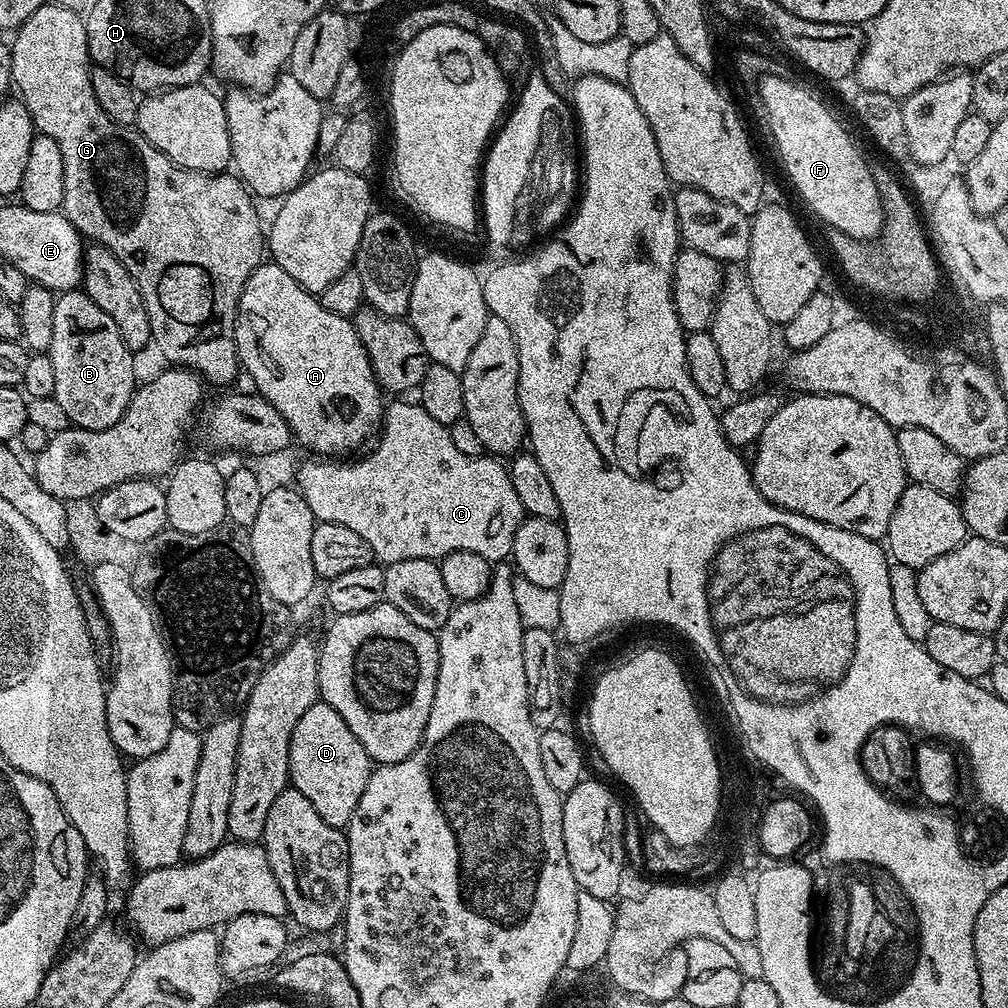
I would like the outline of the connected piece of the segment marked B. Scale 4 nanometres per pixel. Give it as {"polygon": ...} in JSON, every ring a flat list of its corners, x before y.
{"polygon":[[82,290,62,292,56,296,56,305,54,306,54,338,52,339,50,355,54,362,54,396,58,402,58,406,62,406,62,410,66,410,66,418,68,419,69,425,77,428,85,428,86,430,106,430,110,426,114,426,114,422,118,422,118,418,122,418,122,414,130,402,132,393,135,392,138,387,136,364,132,361,134,352,133,349,126,346,126,342,122,342,122,334,118,334,118,326,114,326,114,321,111,320,110,314,106,314,106,310,98,310,95,302]]}

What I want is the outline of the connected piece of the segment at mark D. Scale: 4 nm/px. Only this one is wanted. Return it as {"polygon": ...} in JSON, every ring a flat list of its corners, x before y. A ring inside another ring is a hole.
{"polygon":[[317,702,298,718,298,726,294,726,294,734,290,738,290,758,288,759,288,774,291,787,297,788,306,798,310,798,310,806,318,810,318,815,330,826,347,829,350,818,354,818,354,810,358,810,358,802,362,802,362,790,366,790,366,782,370,778,374,761,366,754,362,742,354,738,354,730,342,722,342,714,329,704]]}

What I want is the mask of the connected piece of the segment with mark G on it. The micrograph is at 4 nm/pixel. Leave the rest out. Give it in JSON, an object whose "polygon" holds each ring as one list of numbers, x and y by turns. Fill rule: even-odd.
{"polygon":[[45,2,21,28,15,29,13,40,10,40,12,54,12,84,18,91,18,98,30,110,30,118,34,122,37,133,54,138,58,142,58,150,62,152,62,174,64,175,64,217,80,231,81,237,87,238,93,245,108,248,122,266,136,280,138,290,144,299,146,314,150,314,150,330,152,344,168,359,167,363,181,368,190,368,200,373,205,381,212,384,228,384,241,371,240,355,236,352,236,311,242,290,254,269,262,263,266,252,266,228,260,225,260,216,256,213,257,201,244,186,239,175,213,174,211,172,195,172,189,168,179,168,166,154,162,154,135,127,114,122,102,106,98,106,98,98,94,98,94,90,90,79,90,57,88,54,88,26,85,17,77,9,58,6,54,2]]}

